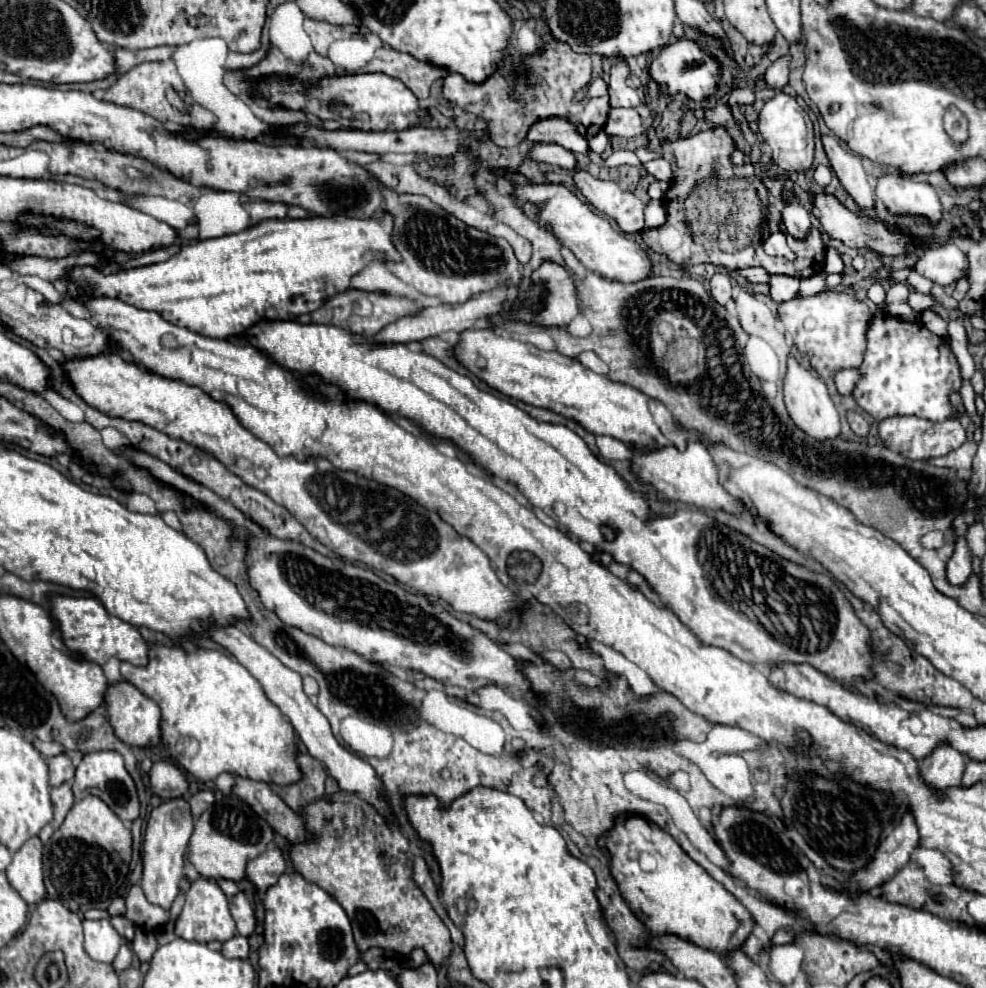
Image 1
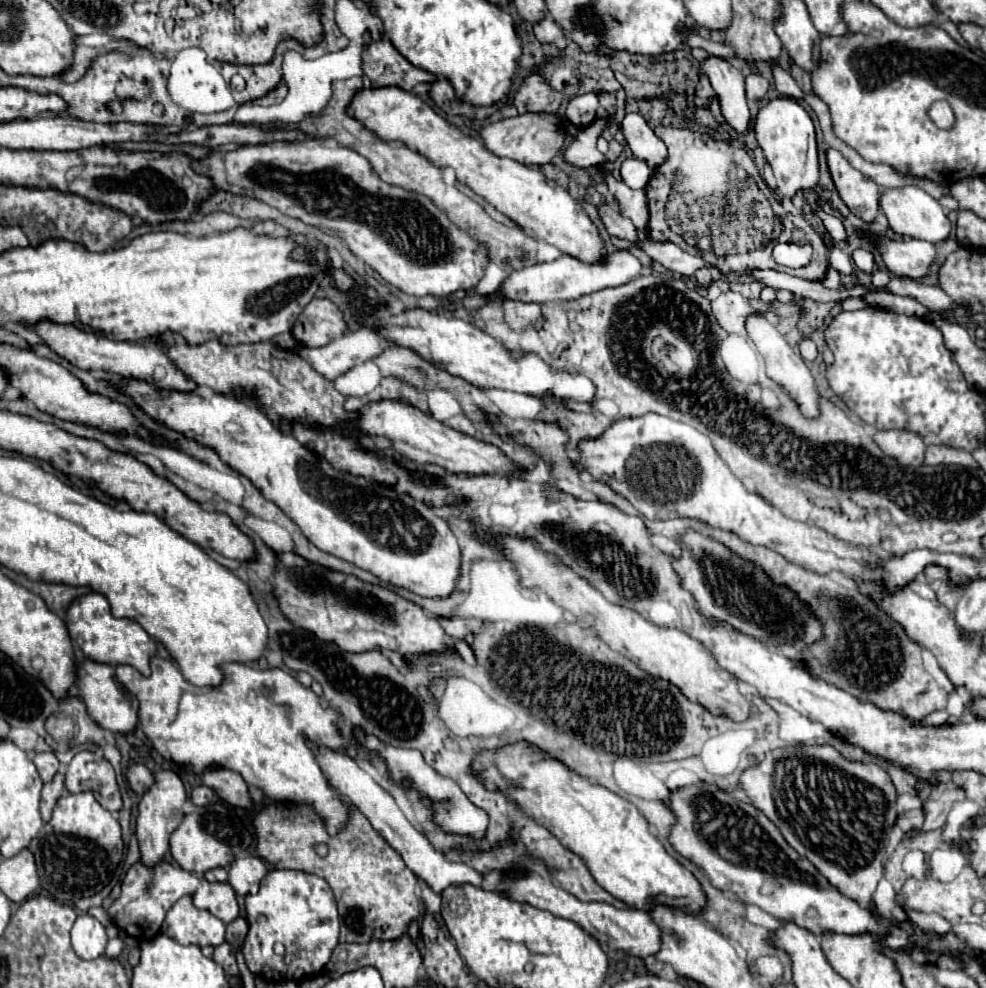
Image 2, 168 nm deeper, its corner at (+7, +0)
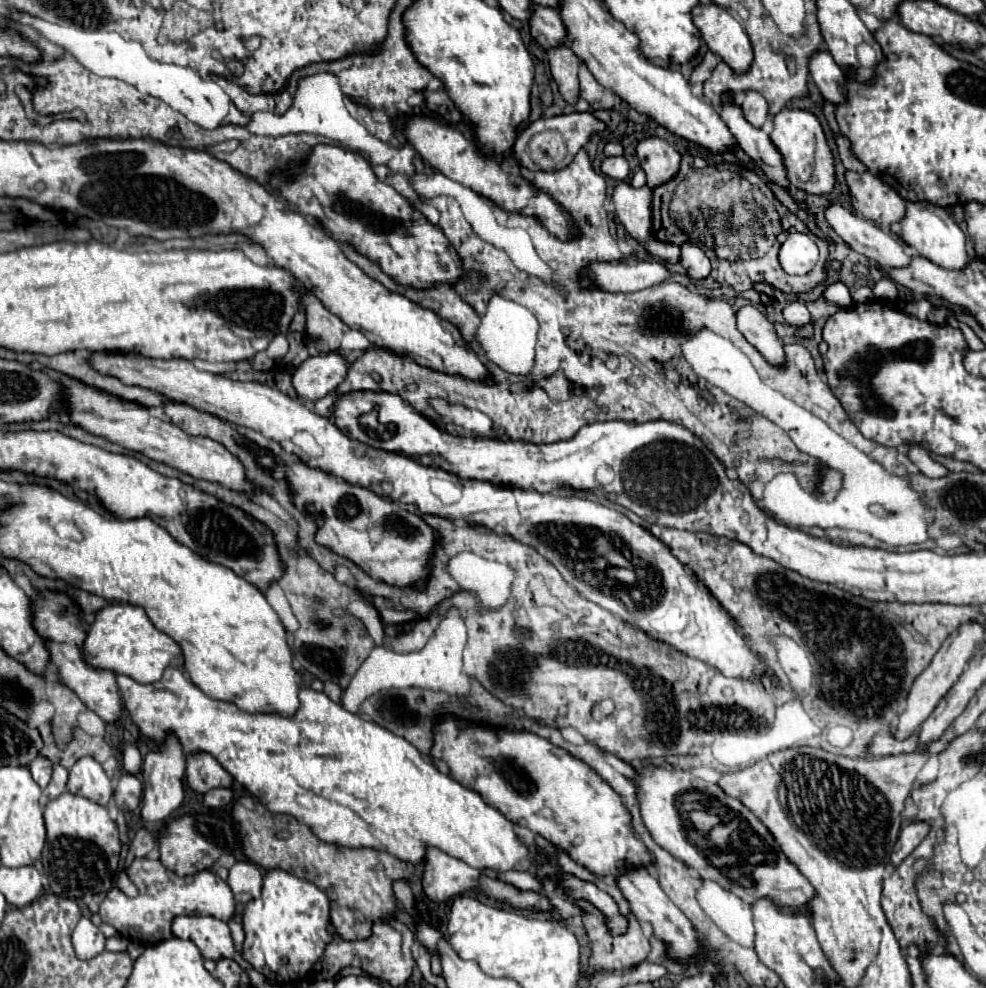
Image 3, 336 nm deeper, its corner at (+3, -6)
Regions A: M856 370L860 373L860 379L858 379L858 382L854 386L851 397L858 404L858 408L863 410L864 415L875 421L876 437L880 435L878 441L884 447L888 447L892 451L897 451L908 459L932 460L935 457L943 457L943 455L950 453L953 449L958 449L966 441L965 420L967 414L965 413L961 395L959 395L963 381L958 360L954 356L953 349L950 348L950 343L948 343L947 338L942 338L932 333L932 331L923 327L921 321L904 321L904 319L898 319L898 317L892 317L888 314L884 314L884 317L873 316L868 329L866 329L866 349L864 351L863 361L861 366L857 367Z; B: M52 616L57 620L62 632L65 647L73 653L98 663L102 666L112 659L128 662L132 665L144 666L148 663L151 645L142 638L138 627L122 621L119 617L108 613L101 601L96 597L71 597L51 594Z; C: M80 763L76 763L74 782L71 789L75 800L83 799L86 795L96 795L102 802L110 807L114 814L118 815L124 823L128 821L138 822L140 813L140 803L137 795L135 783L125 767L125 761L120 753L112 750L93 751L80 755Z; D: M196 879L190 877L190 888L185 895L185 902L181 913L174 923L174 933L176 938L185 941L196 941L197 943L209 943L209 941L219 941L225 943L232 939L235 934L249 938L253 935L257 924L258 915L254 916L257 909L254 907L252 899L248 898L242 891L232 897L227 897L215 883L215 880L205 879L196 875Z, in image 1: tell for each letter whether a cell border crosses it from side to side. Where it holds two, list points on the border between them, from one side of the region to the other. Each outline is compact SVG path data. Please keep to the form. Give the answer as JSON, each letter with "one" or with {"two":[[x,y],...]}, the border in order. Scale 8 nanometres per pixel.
{"A":{"two":[[958,393],[949,398],[956,412],[939,422],[911,415],[891,416],[876,423]]},"B":"one","C":"one","D":{"two":[[228,897],[229,913],[237,933]]}}

